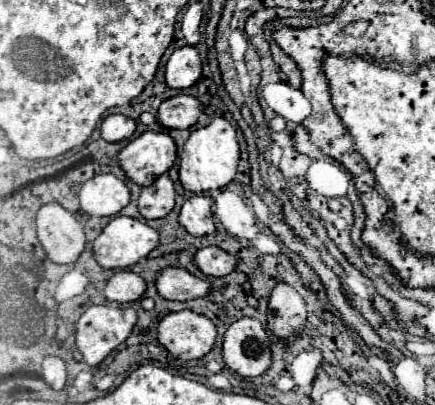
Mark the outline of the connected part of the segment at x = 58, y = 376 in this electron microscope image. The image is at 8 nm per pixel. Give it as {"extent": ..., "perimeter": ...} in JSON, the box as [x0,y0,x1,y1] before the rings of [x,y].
{"extent":[42,357,68,389],"perimeter":[[[46,357],[42,363],[42,379],[52,387],[52,389],[64,389],[68,373],[66,365],[60,357]]]}

